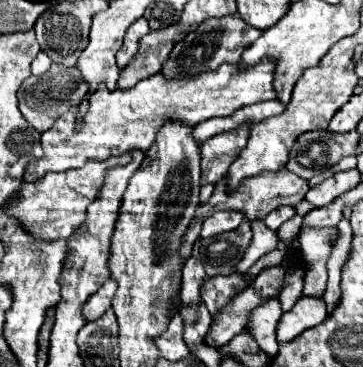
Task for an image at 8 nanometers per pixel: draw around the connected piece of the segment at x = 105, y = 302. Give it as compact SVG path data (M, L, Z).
M108 279L88 301L86 301L86 305L84 305L84 317L88 319L88 321L94 321L94 319L98 319L104 311L108 311L110 307L112 307L112 297L114 297L114 293L116 293L116 287L118 287L118 283L114 281L114 279Z

